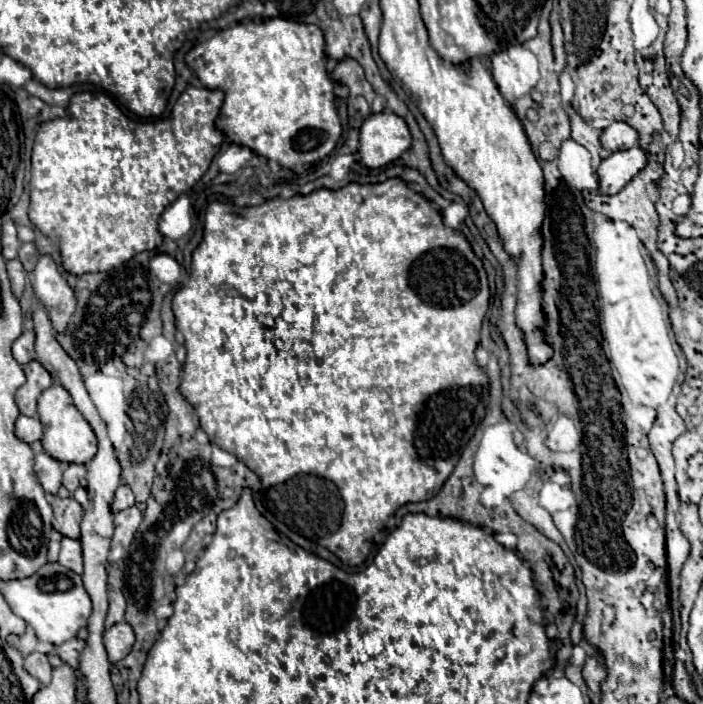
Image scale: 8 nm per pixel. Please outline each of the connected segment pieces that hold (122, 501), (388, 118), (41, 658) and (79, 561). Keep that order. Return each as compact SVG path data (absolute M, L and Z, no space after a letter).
M121 484L121 486L117 488L117 492L115 492L113 512L117 514L117 512L121 512L121 510L125 510L125 508L133 506L133 504L135 504L135 496L133 496L131 488L129 488L129 486L125 486L125 484Z
M395 112L371 114L359 132L359 162L367 168L381 168L397 160L411 146L411 132Z
M31 652L27 658L25 658L25 668L31 676L35 676L43 686L49 684L51 680L51 664L47 660L45 654L41 652Z
M71 538L61 540L59 564L77 572L77 574L83 574L83 556L81 556L81 542L79 540L71 540Z

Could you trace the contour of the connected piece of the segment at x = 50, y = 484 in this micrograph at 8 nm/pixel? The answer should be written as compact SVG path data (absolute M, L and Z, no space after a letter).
M39 450L35 454L35 474L47 494L57 494L61 486L61 462Z

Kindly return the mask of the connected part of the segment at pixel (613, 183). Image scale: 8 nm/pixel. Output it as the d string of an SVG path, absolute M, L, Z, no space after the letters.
M639 146L613 152L597 168L599 192L601 194L621 192L629 184L629 180L633 180L645 168L645 164L647 164L645 152Z

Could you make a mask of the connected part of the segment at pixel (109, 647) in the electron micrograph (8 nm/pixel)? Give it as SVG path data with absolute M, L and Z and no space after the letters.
M119 622L119 624L111 626L103 634L103 644L105 644L105 650L109 654L111 664L123 660L131 652L131 648L135 644L133 628L127 622Z

